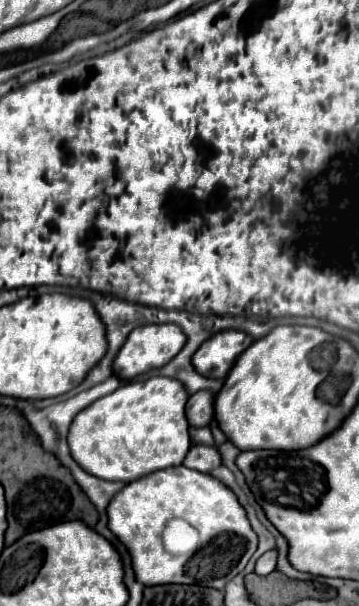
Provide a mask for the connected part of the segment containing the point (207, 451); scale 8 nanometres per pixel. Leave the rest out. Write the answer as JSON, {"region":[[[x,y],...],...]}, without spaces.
{"region":[[[194,445],[190,449],[190,453],[186,455],[184,465],[188,469],[196,469],[202,473],[210,473],[212,469],[222,465],[222,457],[220,451],[216,447],[208,447],[208,445]]]}

